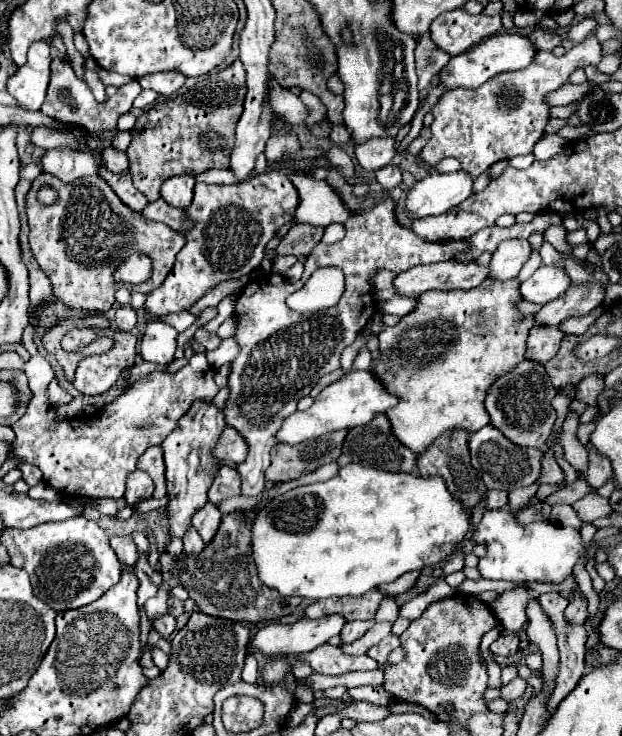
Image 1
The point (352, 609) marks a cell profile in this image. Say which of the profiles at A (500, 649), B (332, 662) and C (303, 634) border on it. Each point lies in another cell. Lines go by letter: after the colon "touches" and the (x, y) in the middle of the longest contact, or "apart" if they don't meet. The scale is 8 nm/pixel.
A: apart
B: apart
C: touches (326, 616)

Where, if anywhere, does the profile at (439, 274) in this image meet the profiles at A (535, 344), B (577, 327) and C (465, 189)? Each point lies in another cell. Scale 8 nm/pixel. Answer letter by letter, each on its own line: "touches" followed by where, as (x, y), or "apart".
A: apart
B: apart
C: apart

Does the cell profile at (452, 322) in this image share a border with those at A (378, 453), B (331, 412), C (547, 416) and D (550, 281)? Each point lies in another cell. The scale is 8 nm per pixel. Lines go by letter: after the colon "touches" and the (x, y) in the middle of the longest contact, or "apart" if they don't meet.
A: touches (397, 437)
B: touches (386, 389)
C: touches (491, 387)
D: touches (519, 291)

